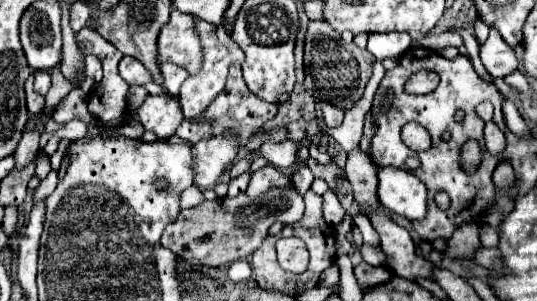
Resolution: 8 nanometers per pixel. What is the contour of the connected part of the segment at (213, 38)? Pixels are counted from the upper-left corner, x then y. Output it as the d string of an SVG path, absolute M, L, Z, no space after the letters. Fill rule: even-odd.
M194 16L194 30L200 36L200 44L202 44L202 68L196 76L186 78L186 82L180 86L180 106L186 118L194 118L200 116L208 104L214 100L214 96L218 96L226 84L226 76L228 76L228 68L232 62L242 62L242 50L238 48L238 44L234 44L234 40L226 34L224 26L214 26L210 22L200 20L198 16Z

